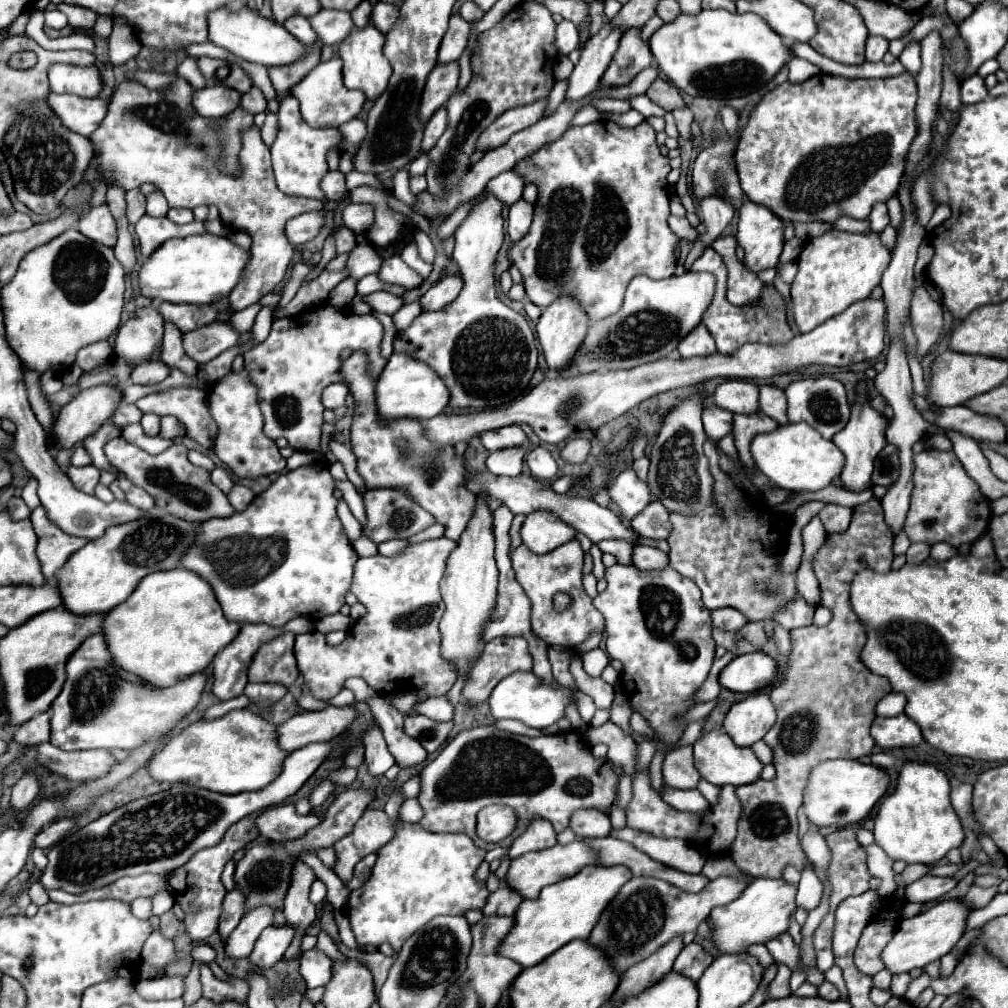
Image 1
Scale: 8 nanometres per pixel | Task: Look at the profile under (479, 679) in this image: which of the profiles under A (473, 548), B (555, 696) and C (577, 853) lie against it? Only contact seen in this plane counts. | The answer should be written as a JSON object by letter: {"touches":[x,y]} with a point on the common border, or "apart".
{"A":{"touches":[475,662]},"B":{"touches":[503,678]},"C":"apart"}

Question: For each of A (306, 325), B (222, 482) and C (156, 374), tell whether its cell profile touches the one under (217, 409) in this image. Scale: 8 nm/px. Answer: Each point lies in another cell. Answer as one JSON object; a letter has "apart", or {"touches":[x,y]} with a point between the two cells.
{"A":{"touches":[258,405]},"B":{"touches":[227,468]},"C":"apart"}

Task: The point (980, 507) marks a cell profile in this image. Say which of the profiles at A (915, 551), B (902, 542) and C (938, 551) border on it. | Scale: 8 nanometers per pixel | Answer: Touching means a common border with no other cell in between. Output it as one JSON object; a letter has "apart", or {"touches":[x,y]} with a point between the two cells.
{"A":{"touches":[922,542]},"B":{"touches":[907,534]},"C":{"touches":[945,542]}}

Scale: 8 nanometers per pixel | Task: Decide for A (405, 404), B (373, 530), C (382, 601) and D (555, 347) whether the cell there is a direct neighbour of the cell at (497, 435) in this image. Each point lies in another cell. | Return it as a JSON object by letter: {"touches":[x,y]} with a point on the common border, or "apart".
{"A":"apart","B":"apart","C":"apart","D":"apart"}

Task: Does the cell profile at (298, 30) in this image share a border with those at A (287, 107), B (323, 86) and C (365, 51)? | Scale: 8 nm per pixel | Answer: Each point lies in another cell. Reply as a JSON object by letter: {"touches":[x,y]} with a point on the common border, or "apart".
{"A":"apart","B":"apart","C":"apart"}

